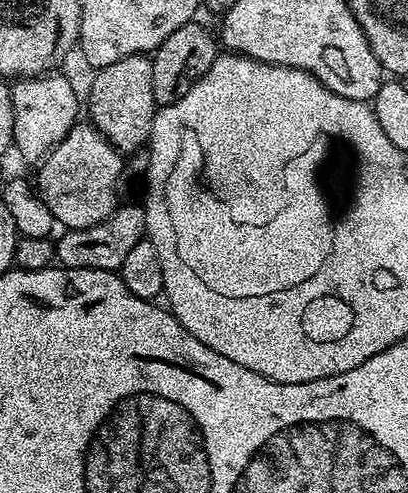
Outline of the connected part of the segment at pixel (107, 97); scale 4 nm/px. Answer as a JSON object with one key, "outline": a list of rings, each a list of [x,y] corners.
{"outline":[[[145,54],[124,56],[116,64],[108,64],[97,71],[91,92],[84,99],[90,105],[88,121],[120,152],[143,149],[149,143],[156,103],[152,92],[152,64]]]}

